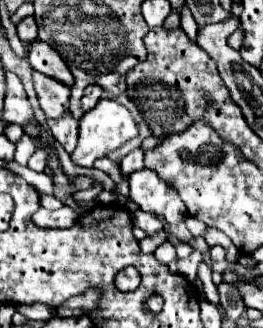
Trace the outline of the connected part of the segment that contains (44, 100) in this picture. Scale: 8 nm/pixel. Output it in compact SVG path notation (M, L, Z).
M32 71L32 77L34 77L34 89L42 111L52 119L62 115L62 111L68 109L68 99L70 99L68 85L62 81L50 79L48 75L40 75L38 71Z

